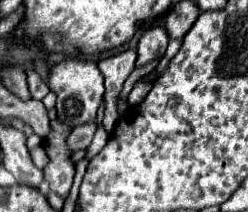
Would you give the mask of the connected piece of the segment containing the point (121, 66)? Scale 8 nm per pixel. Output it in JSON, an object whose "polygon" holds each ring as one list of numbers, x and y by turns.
{"polygon":[[125,50,121,54,115,54,115,56,99,62,99,70,105,76,105,88,107,88,102,124,108,134,113,132,119,121,120,115,117,112,119,92,123,88,123,82,129,78,129,74,135,68,135,58,137,58,135,50]]}

